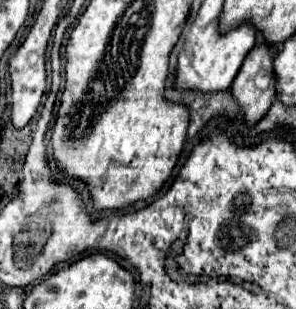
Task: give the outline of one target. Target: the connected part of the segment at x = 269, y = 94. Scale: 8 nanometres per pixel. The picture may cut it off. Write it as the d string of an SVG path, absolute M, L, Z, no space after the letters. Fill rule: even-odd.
M256 43L246 55L234 83L232 93L238 99L246 123L254 125L270 109L274 101L274 47Z

